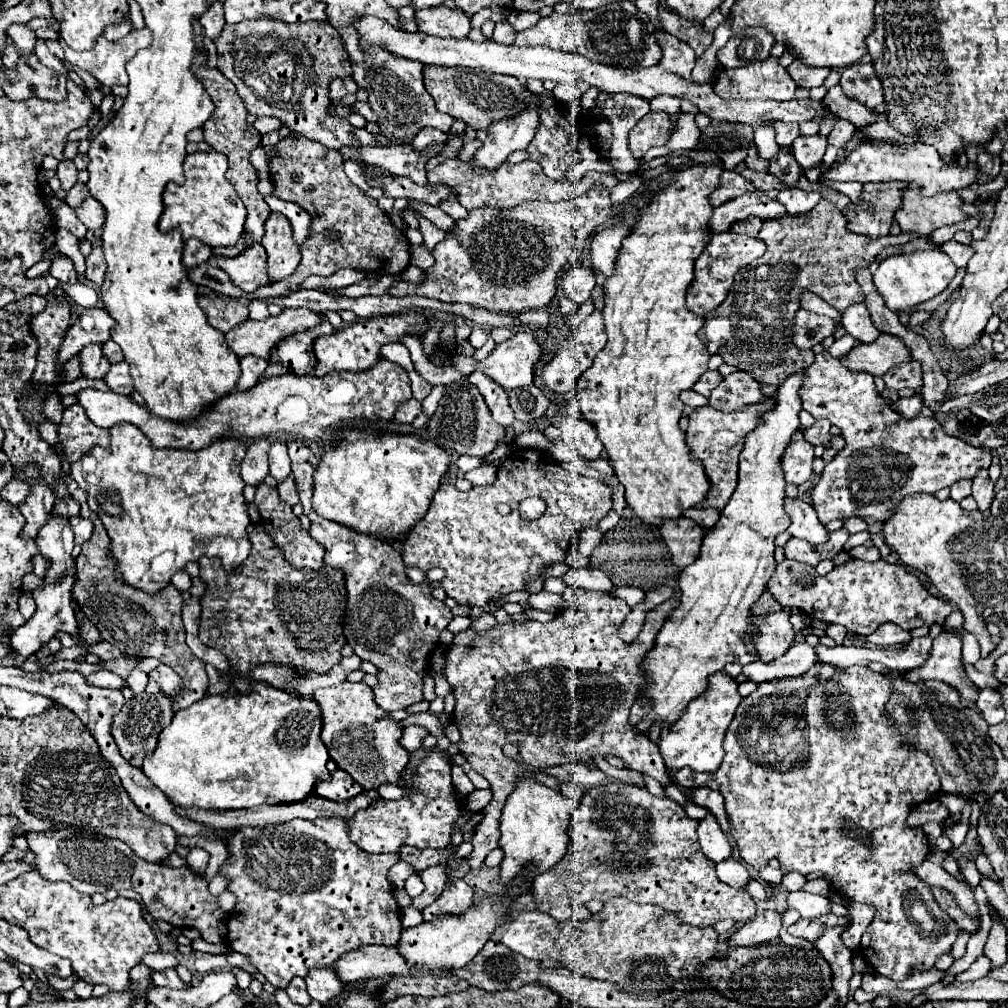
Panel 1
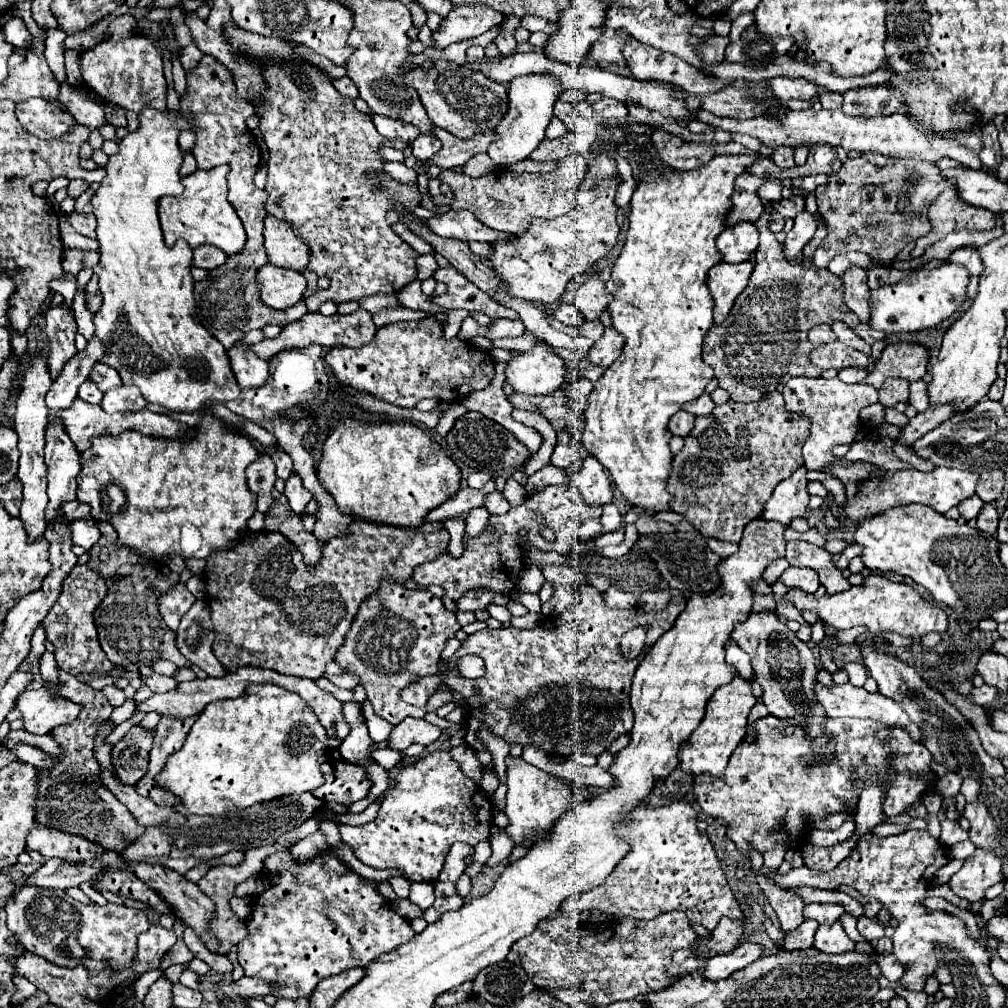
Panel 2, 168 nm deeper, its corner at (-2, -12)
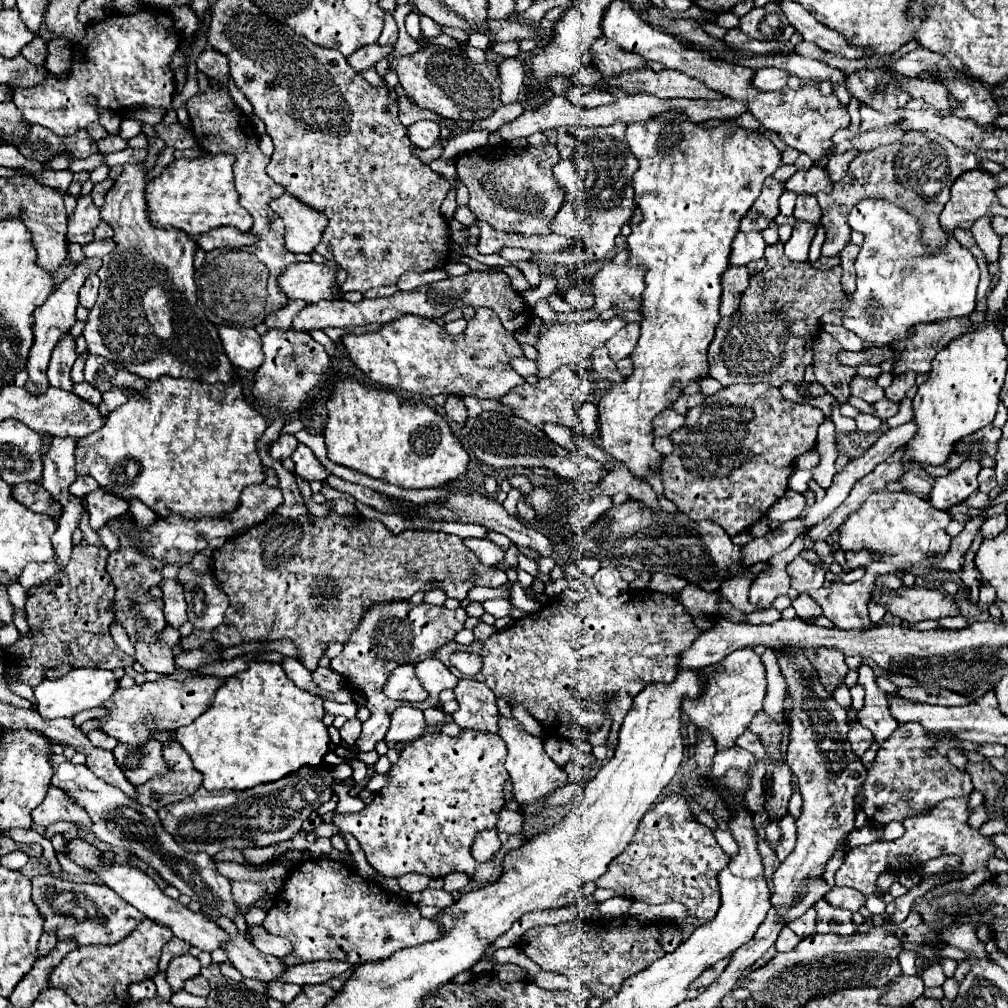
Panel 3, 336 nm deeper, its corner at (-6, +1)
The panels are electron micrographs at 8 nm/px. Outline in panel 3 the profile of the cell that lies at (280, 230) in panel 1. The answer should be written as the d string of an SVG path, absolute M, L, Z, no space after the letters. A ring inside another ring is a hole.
M283 194L271 202L271 210L285 222L285 248L289 252L313 252L319 244L327 216L307 208L291 194Z

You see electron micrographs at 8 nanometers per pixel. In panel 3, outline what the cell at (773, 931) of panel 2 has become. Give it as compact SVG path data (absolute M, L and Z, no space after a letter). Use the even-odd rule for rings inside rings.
M783 928L777 942L775 942L775 948L779 952L787 952L787 950L793 950L797 946L797 942L799 942L799 938L789 928Z

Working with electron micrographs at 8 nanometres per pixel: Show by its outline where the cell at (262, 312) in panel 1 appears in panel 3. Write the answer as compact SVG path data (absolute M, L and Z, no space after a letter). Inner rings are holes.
M219 326L219 336L223 340L223 348L229 356L229 360L241 368L241 370L257 370L265 356L261 350L261 336L255 332L255 328L229 328Z

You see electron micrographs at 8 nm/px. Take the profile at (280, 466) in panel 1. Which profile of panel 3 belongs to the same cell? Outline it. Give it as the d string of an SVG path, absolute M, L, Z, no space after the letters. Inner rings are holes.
M281 434L281 436L271 444L269 452L271 452L271 456L273 456L275 460L285 460L285 458L289 458L289 456L295 452L295 448L297 448L295 436L293 436L293 434Z

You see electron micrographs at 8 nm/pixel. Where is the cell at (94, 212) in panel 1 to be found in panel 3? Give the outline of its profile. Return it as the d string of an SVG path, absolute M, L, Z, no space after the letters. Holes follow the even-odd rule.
M89 196L77 200L77 210L68 215L67 240L71 243L87 244L93 240L93 228L99 224L99 208Z

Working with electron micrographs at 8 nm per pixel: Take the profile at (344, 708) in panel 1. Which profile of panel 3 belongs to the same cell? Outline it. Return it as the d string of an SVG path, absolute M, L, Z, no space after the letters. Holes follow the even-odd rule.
M347 720L339 732L341 732L341 738L343 738L345 742L353 744L353 742L359 738L359 732L361 732L361 722L359 722L359 720Z

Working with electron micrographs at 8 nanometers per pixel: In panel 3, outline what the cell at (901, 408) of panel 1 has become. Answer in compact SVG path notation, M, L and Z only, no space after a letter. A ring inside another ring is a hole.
M887 398L875 402L873 406L875 406L875 414L877 414L881 420L887 420L887 418L891 418L891 416L895 416L895 414L899 412L899 404L897 404L897 402L891 402L891 400L887 400Z

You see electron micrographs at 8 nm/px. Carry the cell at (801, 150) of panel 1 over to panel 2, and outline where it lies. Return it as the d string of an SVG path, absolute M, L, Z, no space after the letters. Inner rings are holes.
M813 175L813 177L803 177L803 179L797 179L797 185L799 187L795 187L795 189L803 189L805 191L805 195L807 193L813 193L819 185L825 185L827 183L827 175Z

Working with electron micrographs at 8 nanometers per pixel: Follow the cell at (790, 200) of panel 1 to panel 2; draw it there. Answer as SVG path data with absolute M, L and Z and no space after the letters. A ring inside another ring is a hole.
M803 211L795 217L795 225L793 229L787 233L787 239L783 241L783 247L785 247L785 253L787 253L787 261L791 261L793 265L799 263L803 259L803 247L805 243L813 237L815 233L815 219L811 213Z

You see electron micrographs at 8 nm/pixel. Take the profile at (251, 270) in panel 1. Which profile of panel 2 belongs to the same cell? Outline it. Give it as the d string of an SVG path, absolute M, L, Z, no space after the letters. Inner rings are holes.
M265 265L257 273L261 285L261 301L271 305L271 309L289 309L305 299L307 279L291 269Z

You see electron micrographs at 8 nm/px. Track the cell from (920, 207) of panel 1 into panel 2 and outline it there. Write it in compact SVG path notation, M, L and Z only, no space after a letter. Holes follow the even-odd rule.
M955 185L947 187L943 195L937 197L929 211L931 219L931 233L917 239L915 245L927 243L929 247L943 239L947 233L969 229L969 231L983 231L983 229L993 229L995 227L995 213L987 209L975 209L975 205L965 205L963 199L955 193Z

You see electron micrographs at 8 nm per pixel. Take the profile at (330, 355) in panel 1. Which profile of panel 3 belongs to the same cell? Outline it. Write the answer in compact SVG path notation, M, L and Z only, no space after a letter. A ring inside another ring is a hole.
M479 308L467 328L457 335L447 334L435 320L405 314L377 332L349 332L341 338L341 342L353 364L373 382L391 390L419 394L423 398L431 398L435 394L501 398L511 388L525 382L525 378L509 366L513 356L521 356L521 348L513 334L503 328L495 312L489 308Z

